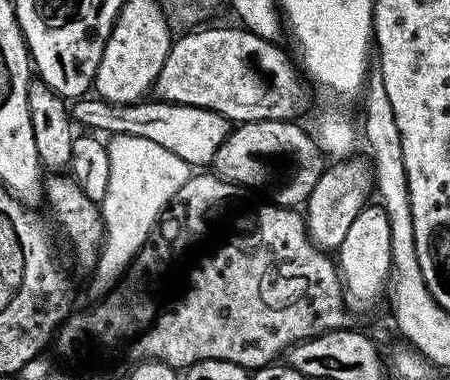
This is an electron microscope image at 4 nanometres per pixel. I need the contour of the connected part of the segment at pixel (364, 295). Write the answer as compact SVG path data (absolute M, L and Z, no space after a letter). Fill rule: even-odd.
M367 204L352 220L348 227L348 236L344 236L342 243L336 247L336 265L344 287L344 297L347 303L372 302L382 294L382 288L387 287L392 274L392 228L388 224L386 209L380 204Z

